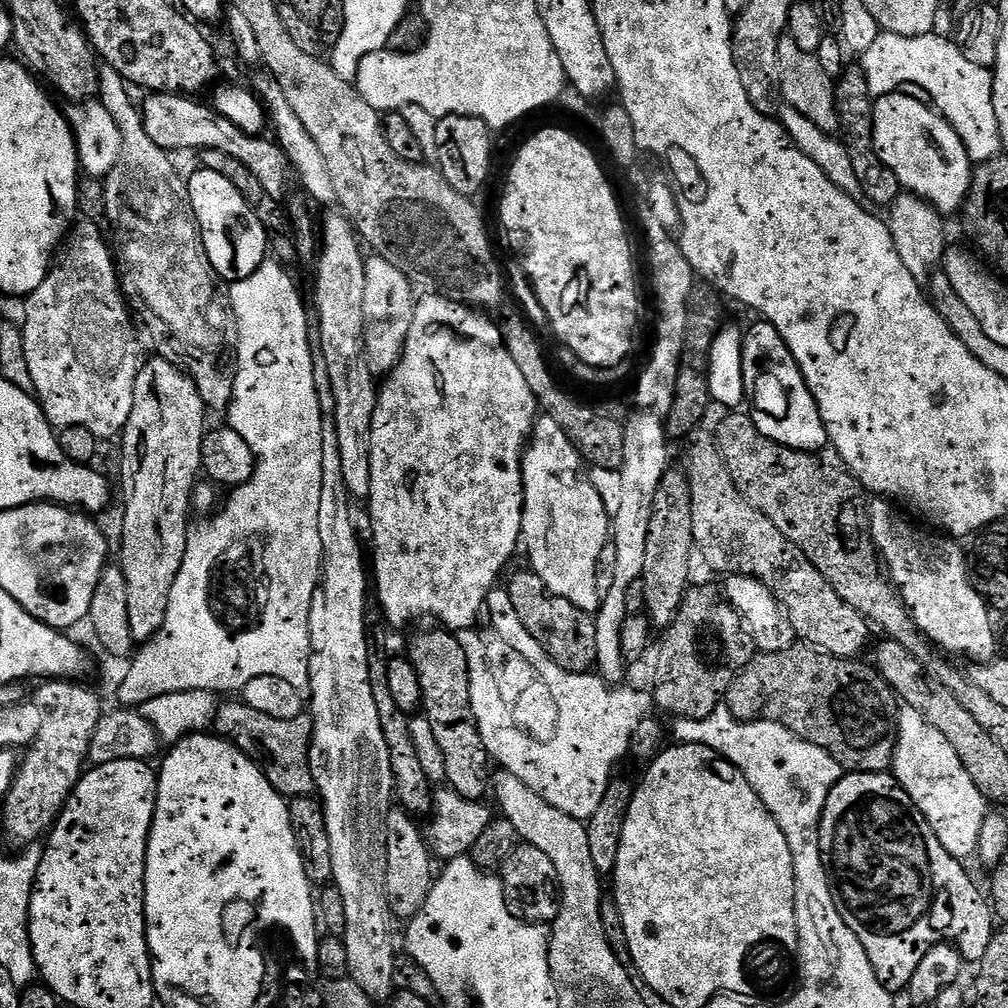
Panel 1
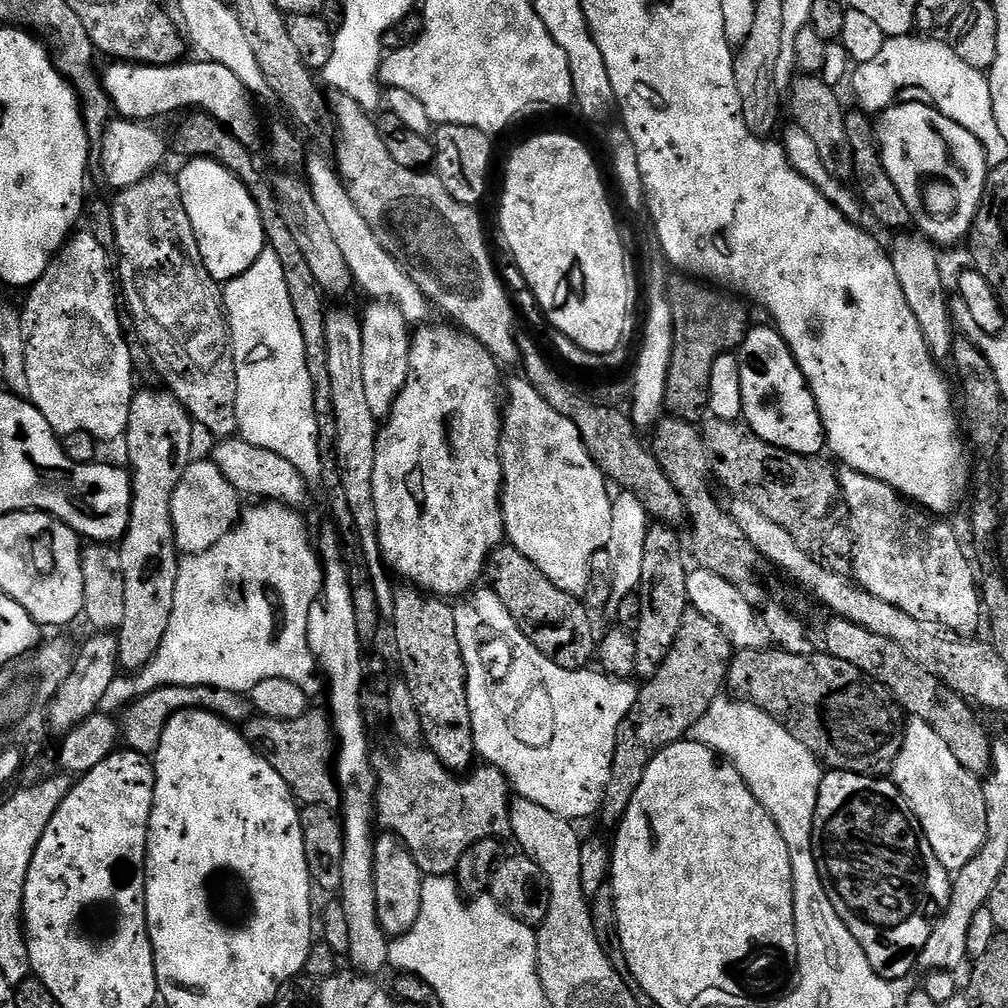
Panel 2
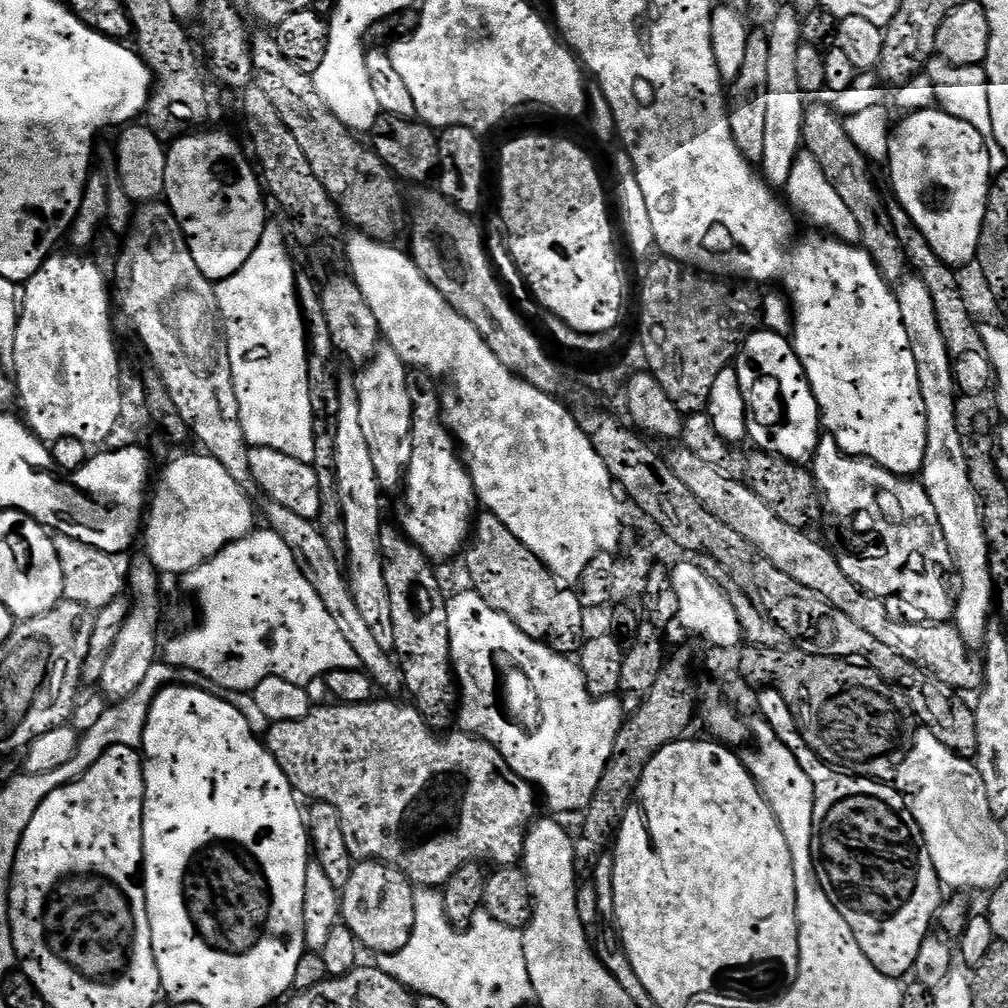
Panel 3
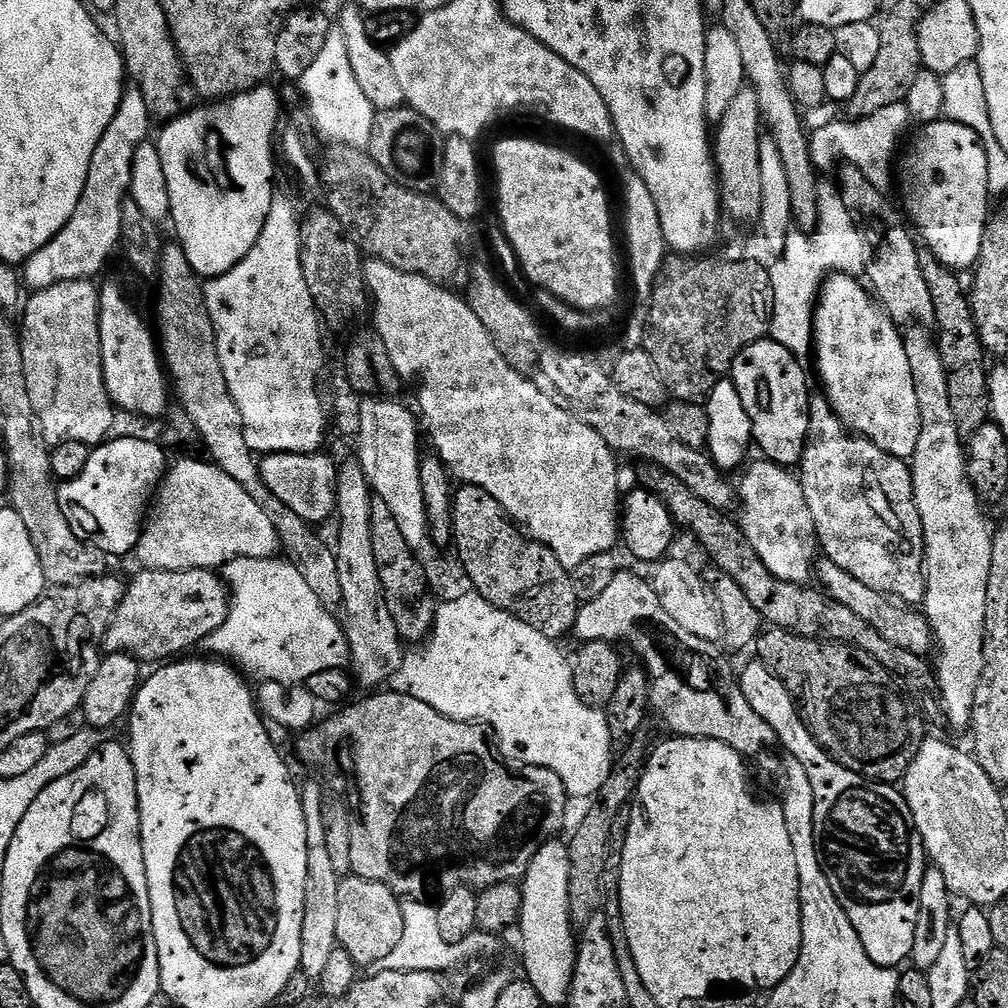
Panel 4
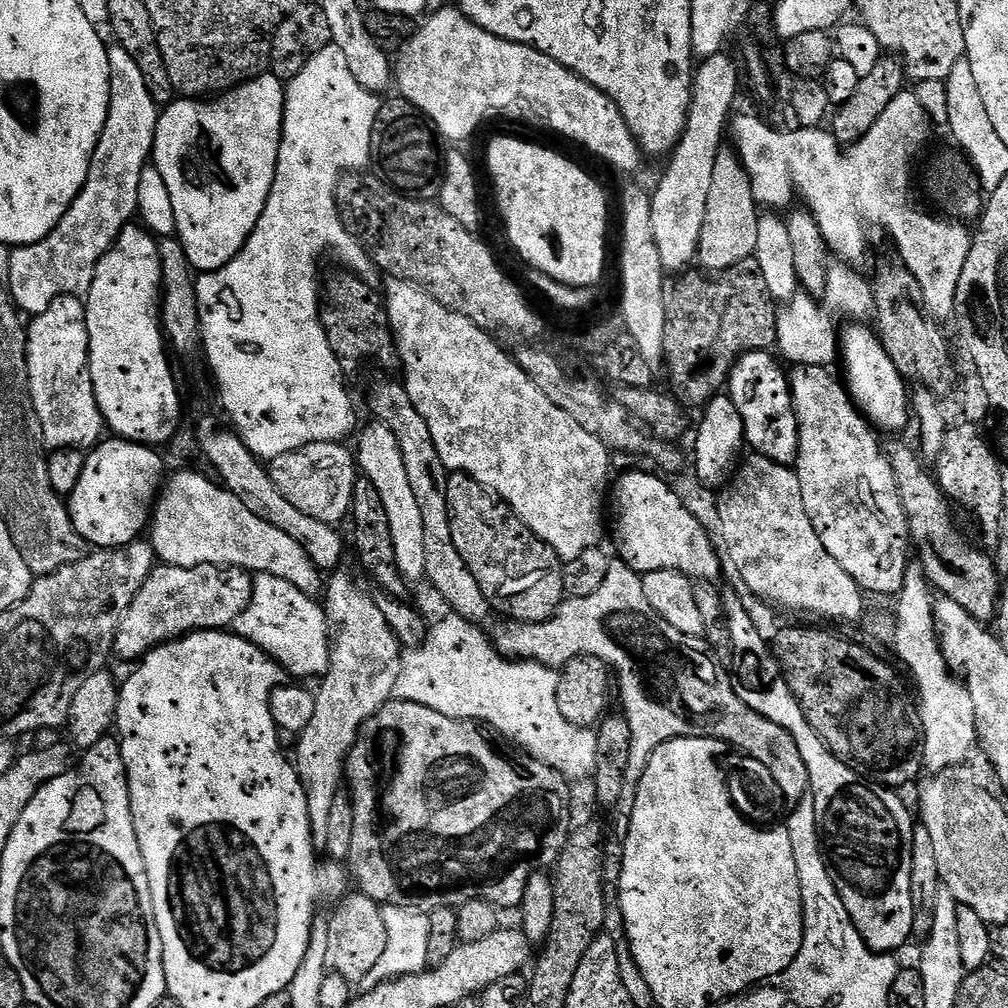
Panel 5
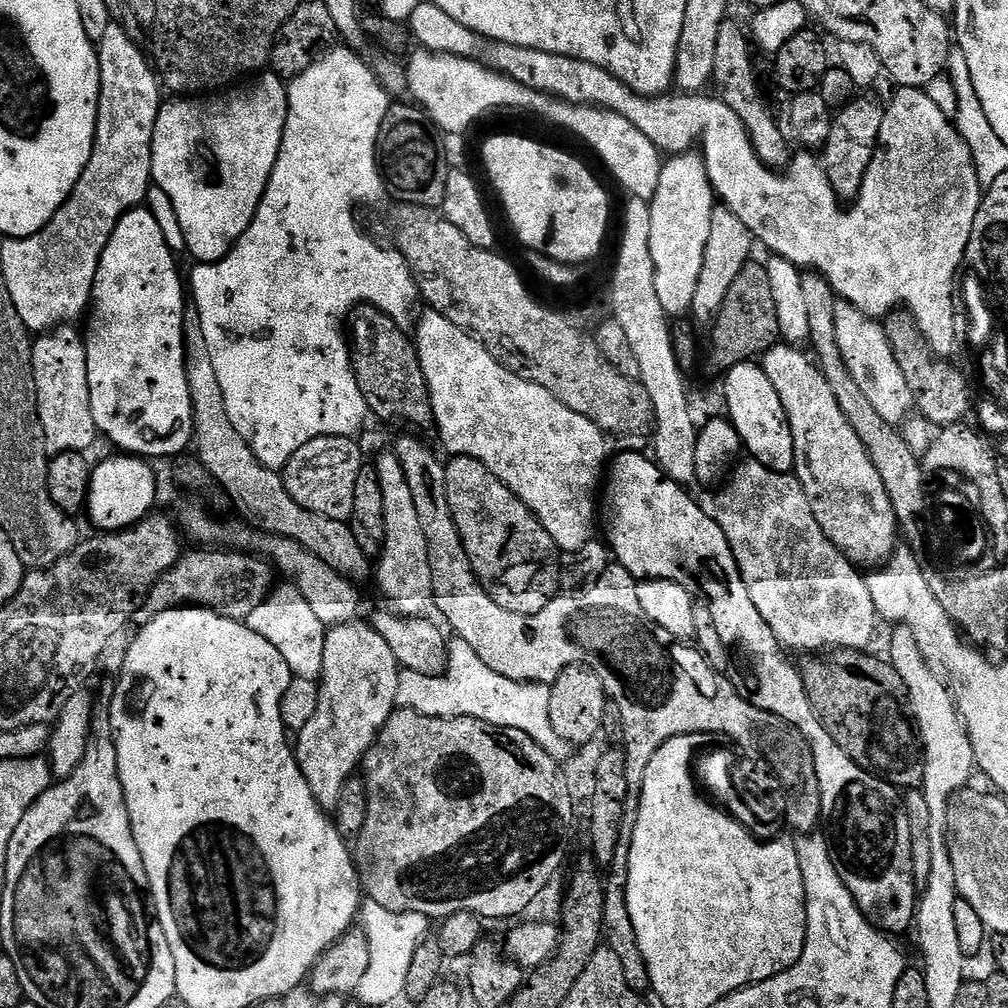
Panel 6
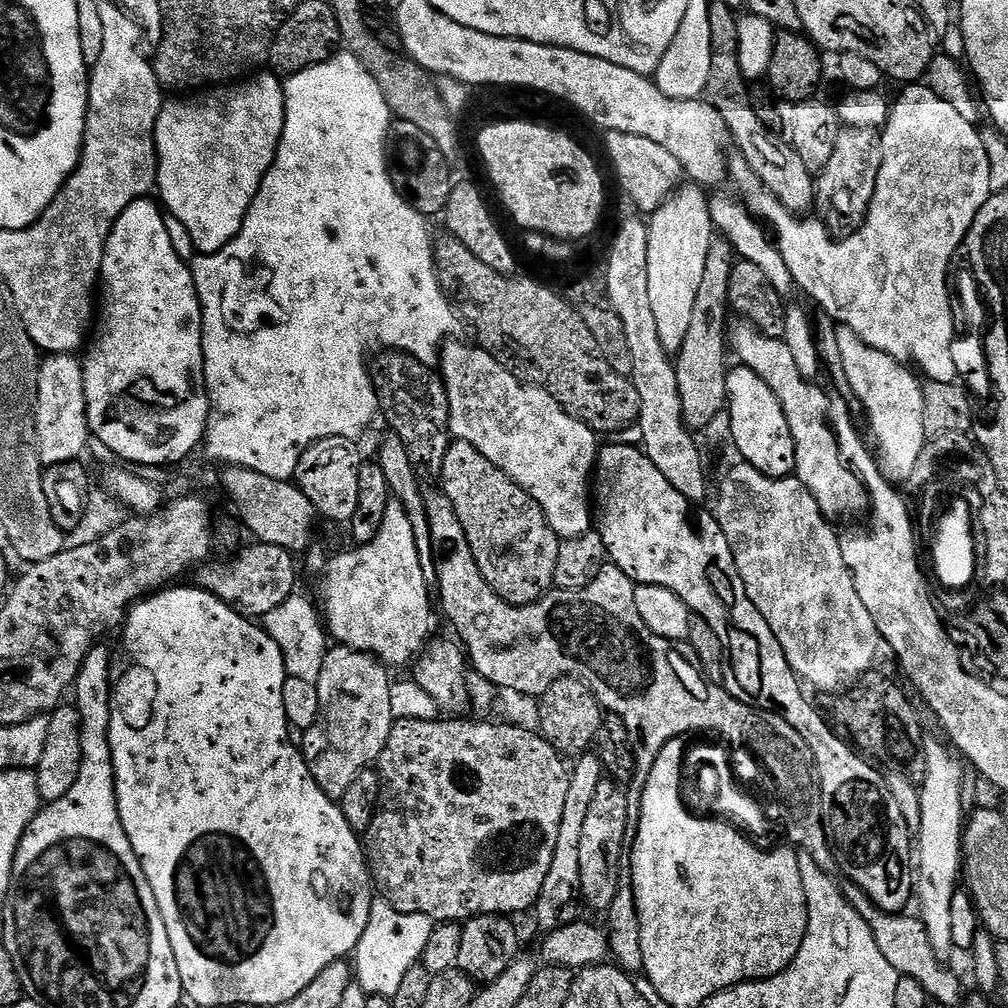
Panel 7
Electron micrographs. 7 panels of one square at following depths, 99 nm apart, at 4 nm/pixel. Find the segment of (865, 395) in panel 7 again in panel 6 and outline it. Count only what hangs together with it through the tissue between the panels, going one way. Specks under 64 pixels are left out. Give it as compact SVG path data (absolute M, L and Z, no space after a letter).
M838 300L835 304L835 325L837 327L838 348L852 372L853 378L862 386L866 398L878 409L878 414L886 418L886 422L897 426L903 425L908 411L914 405L910 386L906 386L906 378L894 358L894 350L890 350L890 342L886 338L883 327L873 317L858 310L848 301Z

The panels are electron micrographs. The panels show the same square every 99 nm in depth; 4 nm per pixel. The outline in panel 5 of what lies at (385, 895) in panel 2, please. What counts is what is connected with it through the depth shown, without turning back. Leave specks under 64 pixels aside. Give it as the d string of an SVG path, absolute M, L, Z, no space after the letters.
M363 894L348 896L336 908L333 916L327 917L330 939L326 949L329 972L359 982L378 966L378 958L386 951L386 922L382 922L382 907Z

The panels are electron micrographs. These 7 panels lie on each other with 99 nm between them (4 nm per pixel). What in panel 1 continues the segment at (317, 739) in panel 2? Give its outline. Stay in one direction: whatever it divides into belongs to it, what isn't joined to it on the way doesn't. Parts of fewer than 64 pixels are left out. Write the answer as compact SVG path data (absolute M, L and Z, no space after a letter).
M237 702L221 703L214 725L215 735L228 740L238 751L249 756L255 764L263 767L270 786L285 798L313 795L316 783L310 766L312 749L312 717L301 714L298 718L270 718L254 710L254 706Z

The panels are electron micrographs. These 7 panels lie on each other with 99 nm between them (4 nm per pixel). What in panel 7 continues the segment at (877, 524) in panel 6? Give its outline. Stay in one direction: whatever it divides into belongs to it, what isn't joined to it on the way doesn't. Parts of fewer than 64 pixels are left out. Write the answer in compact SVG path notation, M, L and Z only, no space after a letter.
M740 318L733 319L727 325L726 344L731 355L733 352L740 359L737 361L743 367L754 370L754 374L758 374L758 378L762 378L762 382L766 382L772 393L778 398L778 402L786 414L786 422L790 426L790 434L794 438L794 454L796 455L794 475L802 482L802 486L806 486L806 490L810 490L810 494L814 494L814 502L818 502L822 514L828 517L829 521L837 522L836 520L842 519L843 516L858 515L863 508L865 511L869 507L868 489L864 487L864 483L856 477L856 473L845 464L842 458L840 447L828 419L829 395L819 388L819 383L804 380L802 374L798 374L798 366L794 366L794 354L790 354L790 346L786 346L783 339L775 340L762 334L755 324L749 324Z

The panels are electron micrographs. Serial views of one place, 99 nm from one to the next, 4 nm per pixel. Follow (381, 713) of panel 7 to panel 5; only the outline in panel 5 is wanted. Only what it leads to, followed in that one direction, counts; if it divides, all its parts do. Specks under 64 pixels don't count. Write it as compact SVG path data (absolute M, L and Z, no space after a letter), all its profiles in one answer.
M337 570L326 580L322 607L328 620L330 662L319 681L320 692L315 693L314 718L310 718L306 730L298 733L294 753L296 772L306 794L312 841L317 850L326 846L331 808L334 798L342 791L348 752L360 737L360 727L393 699L402 655L402 645L390 630L377 597L367 596L356 585L355 578L344 571Z

